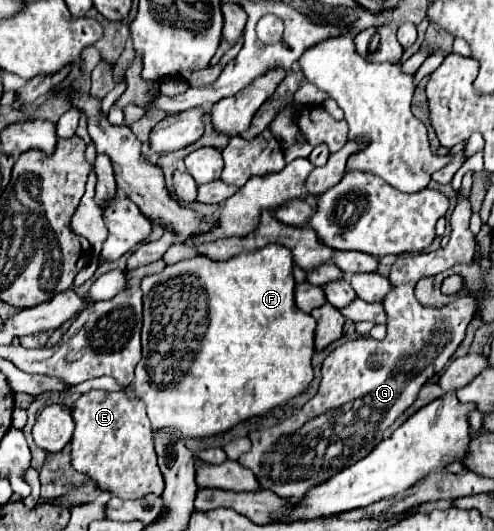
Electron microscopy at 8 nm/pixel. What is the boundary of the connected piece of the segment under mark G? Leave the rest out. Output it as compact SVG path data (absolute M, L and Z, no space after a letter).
M465 174L457 194L457 206L449 220L451 240L445 248L423 254L405 254L391 266L389 280L395 284L395 290L383 302L389 314L387 338L378 342L368 335L358 337L368 342L351 340L339 344L323 362L323 380L317 394L281 424L249 434L253 448L243 454L239 462L253 470L263 490L271 490L283 498L303 500L307 490L365 458L383 440L383 432L397 420L397 416L415 402L421 386L445 368L465 338L468 324L475 316L475 302L473 298L463 296L439 310L425 308L415 300L413 288L417 280L425 276L473 260L475 236L469 230L469 196L471 174Z

